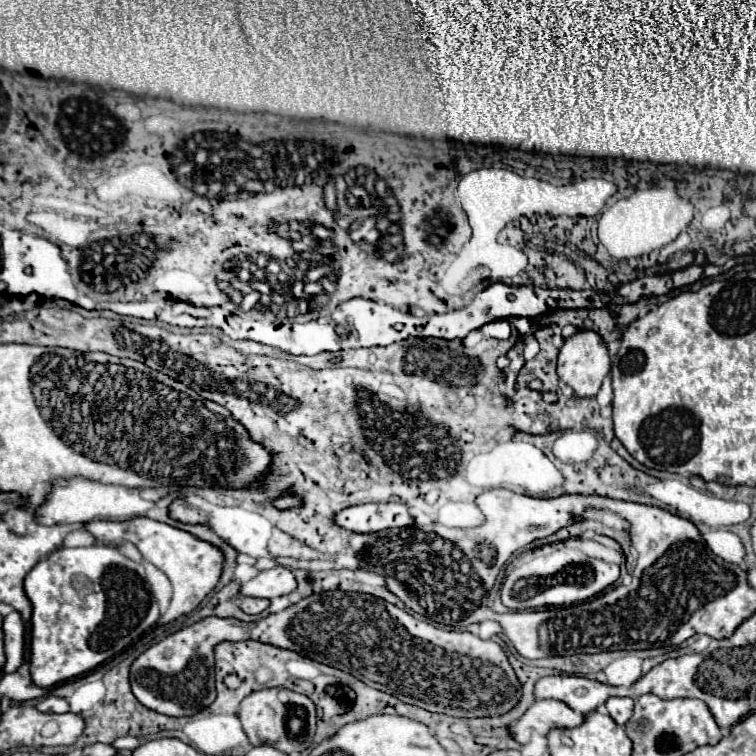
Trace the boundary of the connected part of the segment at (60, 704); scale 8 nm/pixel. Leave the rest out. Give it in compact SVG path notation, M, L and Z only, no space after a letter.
M49 695L45 697L37 709L43 709L43 711L51 711L51 713L67 713L69 711L69 703L65 697L55 697L55 695Z

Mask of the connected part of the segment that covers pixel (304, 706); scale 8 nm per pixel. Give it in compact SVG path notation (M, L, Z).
M279 687L271 689L261 689L249 693L241 705L239 705L239 719L241 725L249 737L251 745L271 745L283 753L293 753L293 751L305 751L313 743L317 719L315 719L315 705L313 701L303 695L285 689L285 699Z

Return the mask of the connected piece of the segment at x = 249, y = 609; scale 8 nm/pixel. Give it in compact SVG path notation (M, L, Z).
M241 597L241 599L239 599L239 605L241 605L241 609L243 609L245 613L257 615L257 613L261 613L261 611L267 609L269 601L267 601L267 599L259 599L259 597Z

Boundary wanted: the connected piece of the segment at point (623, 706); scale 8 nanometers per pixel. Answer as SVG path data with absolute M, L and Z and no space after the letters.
M609 697L605 707L617 725L625 725L629 721L629 717L633 715L633 699L629 699L629 697L623 697L623 699L621 697Z

